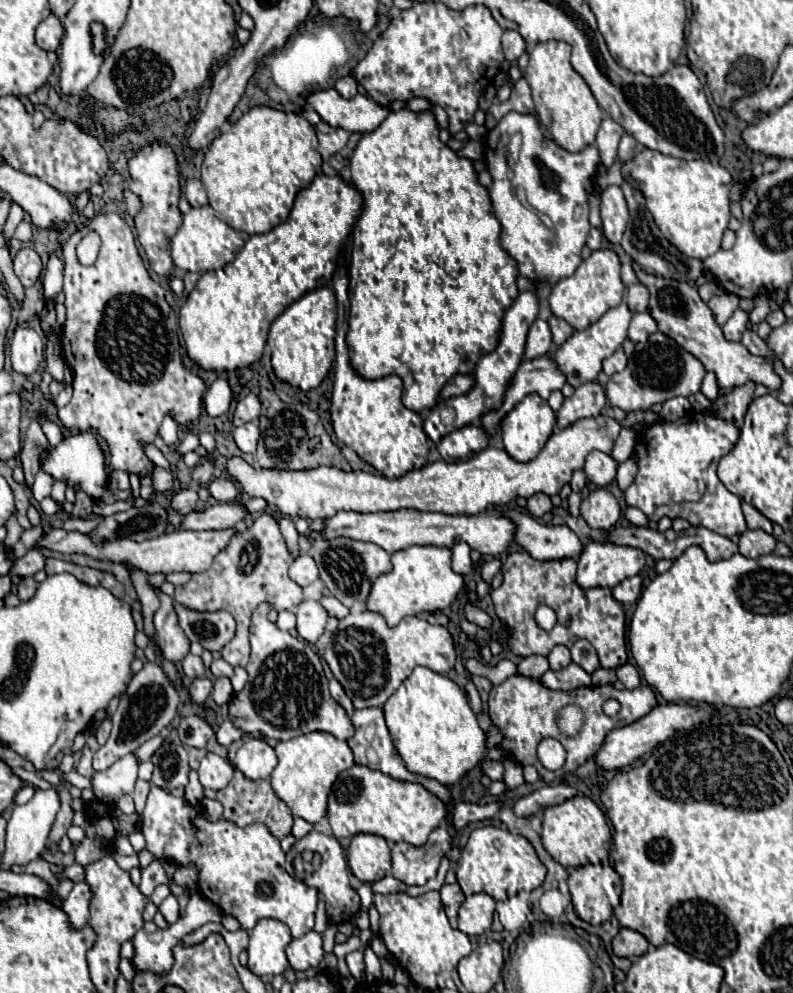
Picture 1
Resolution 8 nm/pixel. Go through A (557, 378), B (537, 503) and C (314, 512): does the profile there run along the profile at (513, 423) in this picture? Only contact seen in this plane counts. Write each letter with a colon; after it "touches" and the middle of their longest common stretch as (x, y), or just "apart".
A: touches (515, 405)
B: apart
C: touches (530, 459)

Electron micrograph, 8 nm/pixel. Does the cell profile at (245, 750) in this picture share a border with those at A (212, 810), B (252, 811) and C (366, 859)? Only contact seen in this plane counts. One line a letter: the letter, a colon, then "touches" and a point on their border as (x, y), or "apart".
A: apart
B: touches (248, 777)
C: apart

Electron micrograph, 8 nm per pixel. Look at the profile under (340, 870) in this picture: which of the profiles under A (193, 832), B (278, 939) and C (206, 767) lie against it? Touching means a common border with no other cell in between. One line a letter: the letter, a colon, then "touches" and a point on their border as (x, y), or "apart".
A: touches (311, 887)
B: apart
C: apart

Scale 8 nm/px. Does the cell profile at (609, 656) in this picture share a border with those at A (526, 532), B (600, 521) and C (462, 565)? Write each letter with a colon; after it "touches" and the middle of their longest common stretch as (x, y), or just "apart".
A: touches (545, 559)
B: apart
C: apart

